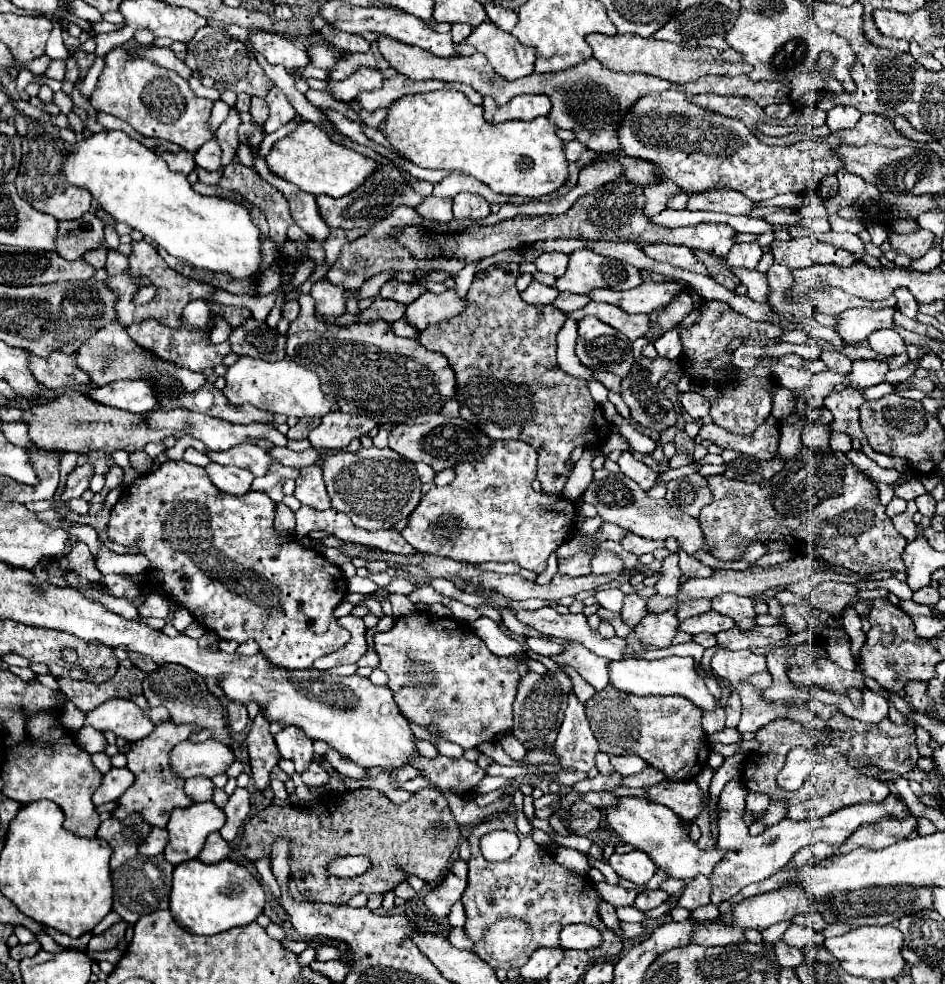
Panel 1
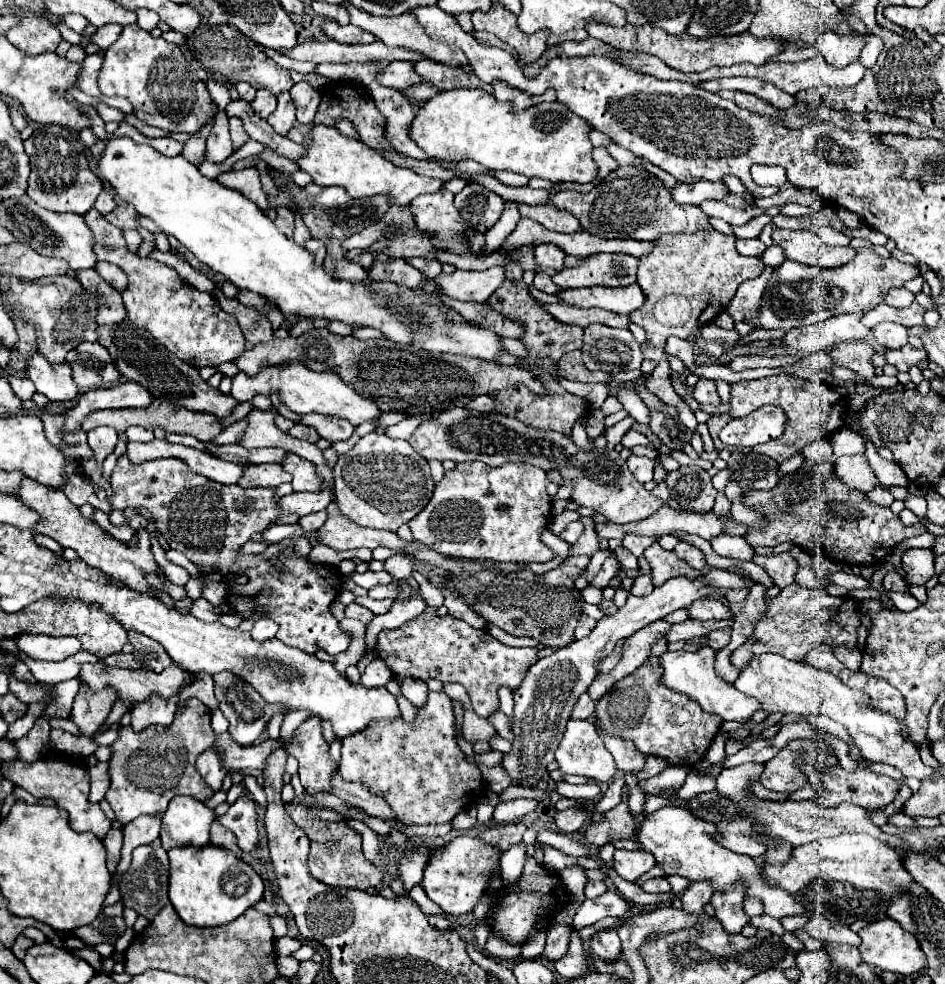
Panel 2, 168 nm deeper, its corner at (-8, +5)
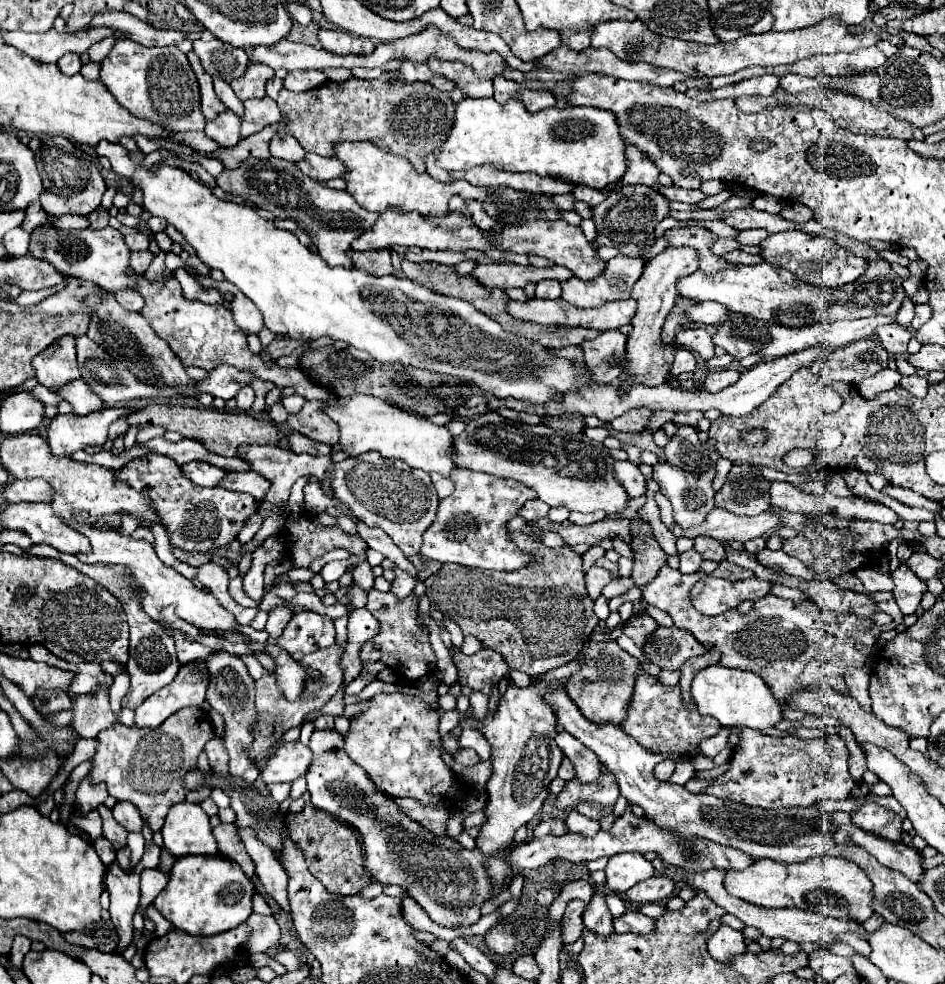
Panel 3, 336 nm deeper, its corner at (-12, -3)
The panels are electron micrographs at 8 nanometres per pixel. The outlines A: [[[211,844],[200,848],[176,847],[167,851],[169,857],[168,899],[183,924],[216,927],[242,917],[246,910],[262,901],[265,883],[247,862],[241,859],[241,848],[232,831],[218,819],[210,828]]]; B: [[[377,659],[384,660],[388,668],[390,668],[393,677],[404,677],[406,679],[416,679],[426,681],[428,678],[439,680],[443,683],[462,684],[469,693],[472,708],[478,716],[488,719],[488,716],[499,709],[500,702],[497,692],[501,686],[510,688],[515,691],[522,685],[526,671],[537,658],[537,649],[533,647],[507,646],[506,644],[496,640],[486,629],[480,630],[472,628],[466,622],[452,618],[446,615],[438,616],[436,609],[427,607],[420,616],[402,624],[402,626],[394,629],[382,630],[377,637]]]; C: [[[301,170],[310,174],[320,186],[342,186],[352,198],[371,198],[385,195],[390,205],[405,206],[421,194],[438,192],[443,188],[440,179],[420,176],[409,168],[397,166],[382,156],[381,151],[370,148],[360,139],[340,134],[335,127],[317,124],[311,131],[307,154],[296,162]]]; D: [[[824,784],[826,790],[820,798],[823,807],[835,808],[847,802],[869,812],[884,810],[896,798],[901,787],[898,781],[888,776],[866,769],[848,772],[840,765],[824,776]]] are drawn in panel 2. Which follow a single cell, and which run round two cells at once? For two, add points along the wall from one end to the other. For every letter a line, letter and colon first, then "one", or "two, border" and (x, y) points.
A: two, border (211, 843), (225, 847), (240, 857)
B: one
C: one
D: one

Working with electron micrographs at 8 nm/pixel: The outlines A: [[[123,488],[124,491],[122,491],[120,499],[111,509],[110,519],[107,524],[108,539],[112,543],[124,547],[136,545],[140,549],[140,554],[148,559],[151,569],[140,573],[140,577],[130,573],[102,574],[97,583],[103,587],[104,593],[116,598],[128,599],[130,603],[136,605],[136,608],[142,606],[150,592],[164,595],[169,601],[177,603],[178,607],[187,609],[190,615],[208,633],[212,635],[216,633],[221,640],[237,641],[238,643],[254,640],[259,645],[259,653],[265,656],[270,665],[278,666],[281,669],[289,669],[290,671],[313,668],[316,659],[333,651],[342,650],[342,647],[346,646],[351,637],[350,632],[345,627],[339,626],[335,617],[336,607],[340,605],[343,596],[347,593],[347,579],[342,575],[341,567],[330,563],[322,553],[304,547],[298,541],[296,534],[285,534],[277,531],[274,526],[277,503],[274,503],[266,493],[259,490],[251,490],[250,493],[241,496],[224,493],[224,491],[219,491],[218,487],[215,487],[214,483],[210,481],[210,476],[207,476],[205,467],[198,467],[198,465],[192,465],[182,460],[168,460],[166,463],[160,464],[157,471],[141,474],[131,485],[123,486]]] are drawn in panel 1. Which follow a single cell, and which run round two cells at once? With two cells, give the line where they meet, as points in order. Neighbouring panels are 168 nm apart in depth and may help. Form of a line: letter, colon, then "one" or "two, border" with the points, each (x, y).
A: one

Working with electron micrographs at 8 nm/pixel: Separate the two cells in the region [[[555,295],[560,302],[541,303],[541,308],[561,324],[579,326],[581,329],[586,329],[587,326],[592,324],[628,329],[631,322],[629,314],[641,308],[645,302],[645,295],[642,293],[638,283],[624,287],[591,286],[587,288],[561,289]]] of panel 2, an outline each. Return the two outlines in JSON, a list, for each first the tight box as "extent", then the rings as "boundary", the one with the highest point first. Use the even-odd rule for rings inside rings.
[{"extent":[555,283,645,315],"boundary":[[[638,283],[624,287],[591,286],[561,289],[555,294],[560,303],[576,308],[600,308],[615,314],[629,315],[642,307],[645,295]]]},{"extent":[541,303,630,329],"boundary":[[[541,303],[541,308],[546,310],[552,318],[561,324],[579,326],[586,329],[592,324],[603,324],[611,328],[628,329],[630,325],[629,315],[615,314],[600,308],[576,308],[564,303]]]}]

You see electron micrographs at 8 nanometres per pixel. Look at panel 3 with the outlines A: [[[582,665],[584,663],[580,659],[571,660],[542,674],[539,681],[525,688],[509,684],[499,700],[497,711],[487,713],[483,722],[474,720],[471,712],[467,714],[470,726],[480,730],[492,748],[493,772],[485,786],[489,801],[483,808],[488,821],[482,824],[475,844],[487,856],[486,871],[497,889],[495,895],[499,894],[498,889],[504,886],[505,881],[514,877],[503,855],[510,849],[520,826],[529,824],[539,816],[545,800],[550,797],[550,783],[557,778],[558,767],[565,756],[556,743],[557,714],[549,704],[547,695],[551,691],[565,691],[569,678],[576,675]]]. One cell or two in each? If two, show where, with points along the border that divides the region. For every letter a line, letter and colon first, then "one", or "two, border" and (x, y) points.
A: one

